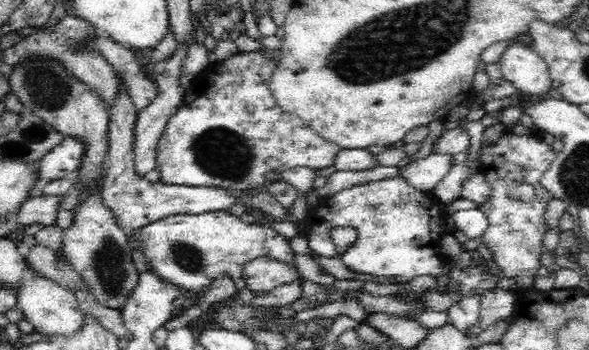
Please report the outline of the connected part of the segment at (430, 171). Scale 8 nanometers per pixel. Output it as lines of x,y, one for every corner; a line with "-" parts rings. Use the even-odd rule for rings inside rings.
431,153
424,159
412,160
406,166
397,166
402,180
420,192
432,192
452,167
452,155

